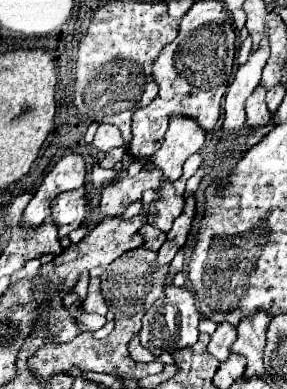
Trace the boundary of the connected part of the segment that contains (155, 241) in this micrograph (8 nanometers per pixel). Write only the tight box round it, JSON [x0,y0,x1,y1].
[140,224,166,252]

